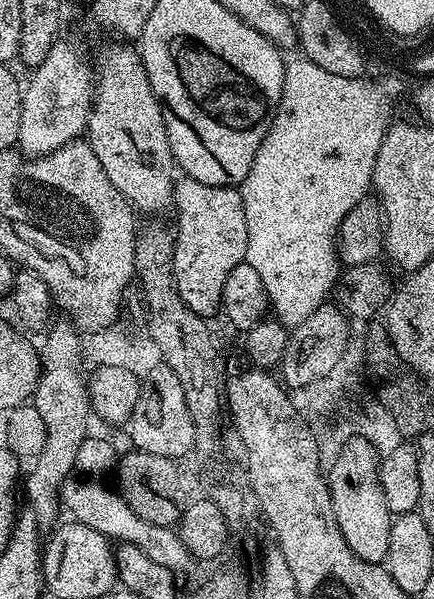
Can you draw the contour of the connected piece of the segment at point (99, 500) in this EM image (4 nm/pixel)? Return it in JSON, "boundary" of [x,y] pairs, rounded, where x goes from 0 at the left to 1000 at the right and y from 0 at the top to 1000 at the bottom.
{"boundary":[[[203,730],[184,743],[166,798],[147,815],[147,846],[150,851],[152,846],[161,851],[159,865],[168,871],[203,876],[203,883],[221,883],[221,890],[242,893],[256,903],[313,910],[323,923],[350,930],[350,937],[378,943],[389,953],[417,957],[433,952],[438,940],[442,942],[442,928],[424,903],[410,898],[408,885],[336,873],[281,835],[279,825],[260,811],[253,815],[235,808],[235,798],[251,786],[256,791],[265,785],[267,758],[251,731],[217,731]]]}

